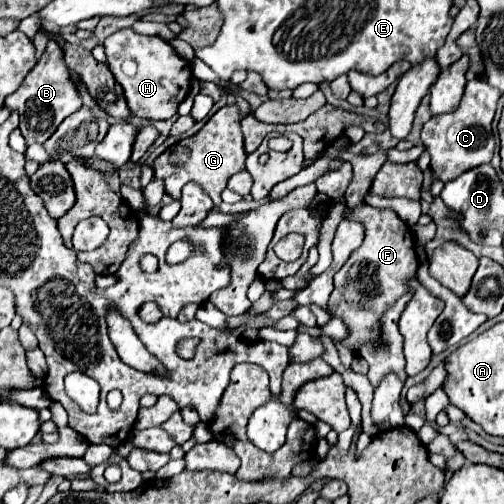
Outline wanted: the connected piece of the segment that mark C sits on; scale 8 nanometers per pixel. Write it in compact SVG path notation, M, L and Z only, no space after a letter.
M472 79L466 83L464 97L460 107L446 115L434 115L422 129L422 143L430 151L430 167L434 175L444 183L458 177L458 173L472 169L482 163L490 163L494 153L494 137L492 137L492 117L496 111L496 103L500 99L500 91L486 85L482 79Z

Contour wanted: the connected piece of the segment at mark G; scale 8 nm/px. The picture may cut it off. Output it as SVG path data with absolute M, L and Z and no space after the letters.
M222 107L220 111L216 111L206 125L192 137L178 141L176 145L172 145L170 149L166 149L162 155L158 155L154 159L154 179L162 179L166 193L180 201L180 191L186 183L194 181L198 185L204 185L204 191L210 195L210 199L214 201L214 205L220 205L220 193L226 189L226 183L232 175L244 171L246 167L246 149L244 149L244 139L240 127L242 117L238 113L238 107Z

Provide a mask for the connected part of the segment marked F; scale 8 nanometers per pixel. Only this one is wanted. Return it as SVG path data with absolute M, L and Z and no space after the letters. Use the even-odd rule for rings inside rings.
M360 205L351 212L347 207L343 219L362 221L366 237L364 243L350 255L346 265L336 273L336 287L330 295L328 313L344 321L348 335L342 339L342 345L358 355L364 345L380 341L380 319L404 293L408 293L408 281L416 277L418 257L410 227L392 209ZM338 281L342 281L342 285L338 285Z

